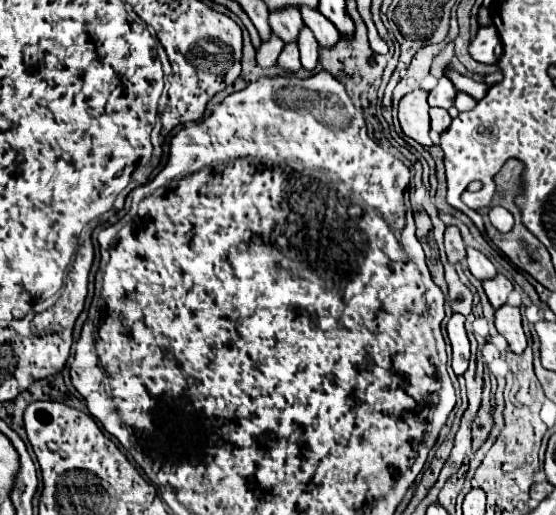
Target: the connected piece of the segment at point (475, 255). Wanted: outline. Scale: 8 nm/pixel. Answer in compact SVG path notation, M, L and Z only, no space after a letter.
M467 247L467 265L469 265L471 275L477 277L479 281L497 275L495 265L493 265L481 251L477 251L477 249L473 249L473 247Z

